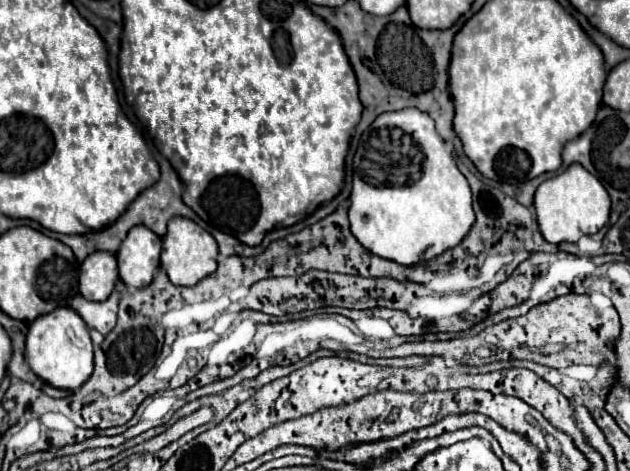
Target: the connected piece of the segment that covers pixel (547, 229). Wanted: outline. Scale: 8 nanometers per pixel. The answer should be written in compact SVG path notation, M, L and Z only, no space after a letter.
M573 164L561 174L545 180L535 192L535 212L537 224L543 238L551 244L577 242L583 234L595 234L609 222L611 198L605 186L593 178L581 164Z

